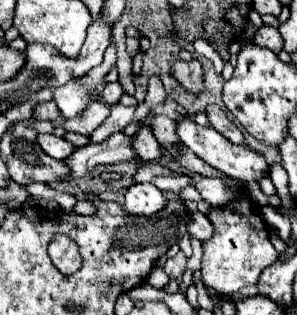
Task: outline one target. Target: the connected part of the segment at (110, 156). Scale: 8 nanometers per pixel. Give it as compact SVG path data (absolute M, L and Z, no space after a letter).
M117 132L109 136L105 142L77 148L71 154L71 158L65 158L63 162L67 168L71 168L71 180L77 180L99 164L121 164L137 158L139 156L135 152L135 136Z

